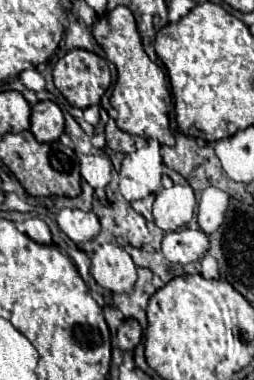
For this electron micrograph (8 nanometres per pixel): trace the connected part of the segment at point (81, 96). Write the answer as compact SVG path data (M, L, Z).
M70 50L54 66L54 84L70 106L84 110L100 104L110 86L110 68L88 50Z

